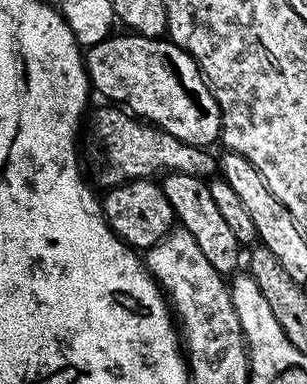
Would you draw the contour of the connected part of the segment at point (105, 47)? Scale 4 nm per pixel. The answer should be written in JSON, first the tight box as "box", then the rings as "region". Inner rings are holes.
{"box":[84,32,221,147],"region":[[[130,32],[129,37],[110,35],[84,50],[85,70],[90,86],[105,96],[109,103],[123,102],[134,117],[175,135],[182,145],[213,147],[221,135],[221,112],[215,95],[201,74],[200,67],[186,49],[161,37],[142,37]]]}

